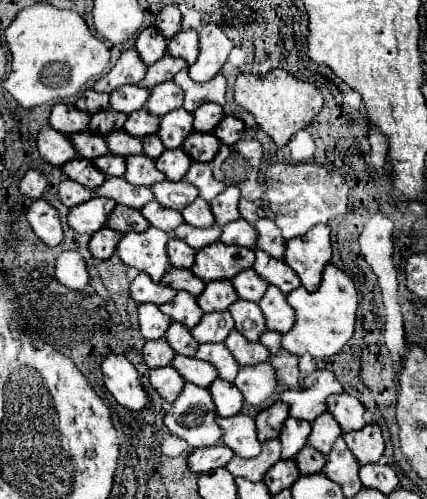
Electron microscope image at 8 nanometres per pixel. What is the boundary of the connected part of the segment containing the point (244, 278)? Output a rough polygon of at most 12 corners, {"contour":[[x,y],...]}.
{"contour":[[252,268],[234,276],[242,300],[258,302],[268,288]]}

